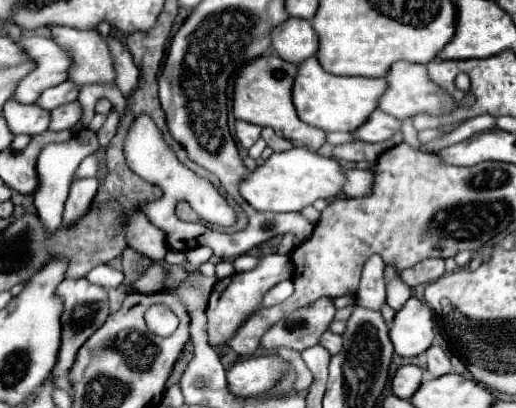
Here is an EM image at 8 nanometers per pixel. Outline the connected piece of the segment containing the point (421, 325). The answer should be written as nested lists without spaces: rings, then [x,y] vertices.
[[[411,297],[389,325],[389,335],[397,355],[417,357],[435,341],[433,309],[423,301]]]

